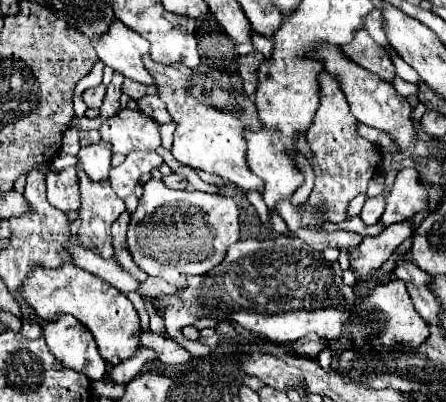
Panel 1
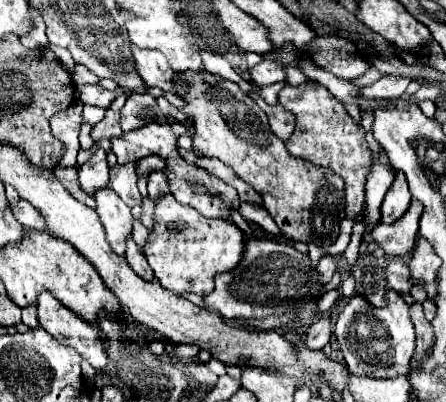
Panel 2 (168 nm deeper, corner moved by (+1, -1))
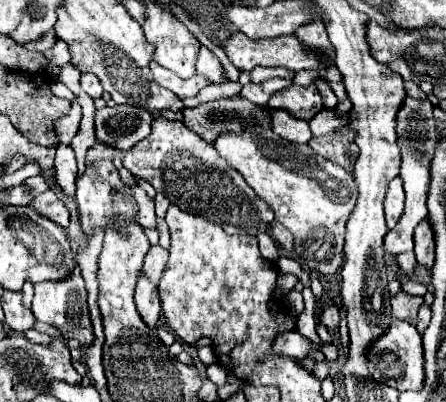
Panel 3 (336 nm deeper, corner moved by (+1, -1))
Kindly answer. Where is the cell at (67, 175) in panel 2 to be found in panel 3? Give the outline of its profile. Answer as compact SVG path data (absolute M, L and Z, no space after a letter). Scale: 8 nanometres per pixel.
M58 145L54 167L56 167L58 185L68 195L74 195L74 187L76 187L74 185L74 179L76 179L76 157L74 157L74 151L72 151L70 145Z

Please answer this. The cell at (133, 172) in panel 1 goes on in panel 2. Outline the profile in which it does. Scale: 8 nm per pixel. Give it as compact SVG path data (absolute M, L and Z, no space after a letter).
M138 161L114 165L110 169L110 189L128 205L140 205L142 195L138 191Z

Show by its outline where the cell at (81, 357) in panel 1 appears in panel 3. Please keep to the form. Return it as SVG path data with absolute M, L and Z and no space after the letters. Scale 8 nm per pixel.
M78 263L72 269L70 277L66 277L64 281L58 281L58 283L44 281L40 285L34 285L32 313L34 313L34 317L38 321L48 323L48 325L56 325L66 339L70 339L70 337L78 339L84 347L88 347L94 341L90 313L88 313L88 303L86 303L86 287L84 287L84 279L82 279Z

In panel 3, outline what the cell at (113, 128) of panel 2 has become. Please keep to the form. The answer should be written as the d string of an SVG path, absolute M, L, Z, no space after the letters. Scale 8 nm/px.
M96 143L90 151L88 151L88 155L86 155L86 165L92 165L94 161L98 161L98 159L116 159L116 157L120 157L120 151L118 149L108 149L108 145L100 145L100 143Z

